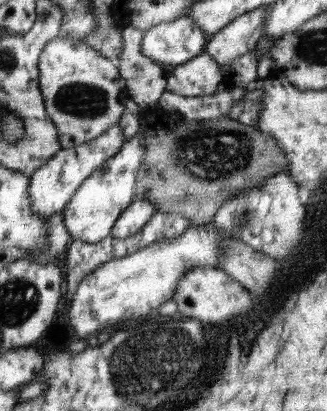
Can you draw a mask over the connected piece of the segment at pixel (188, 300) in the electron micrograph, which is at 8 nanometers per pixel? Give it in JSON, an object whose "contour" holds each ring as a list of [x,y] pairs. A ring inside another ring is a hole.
{"contour":[[[193,267],[182,275],[172,299],[177,303],[177,311],[183,317],[195,317],[203,323],[221,323],[251,310],[255,301],[247,289],[221,269],[213,267]]]}

